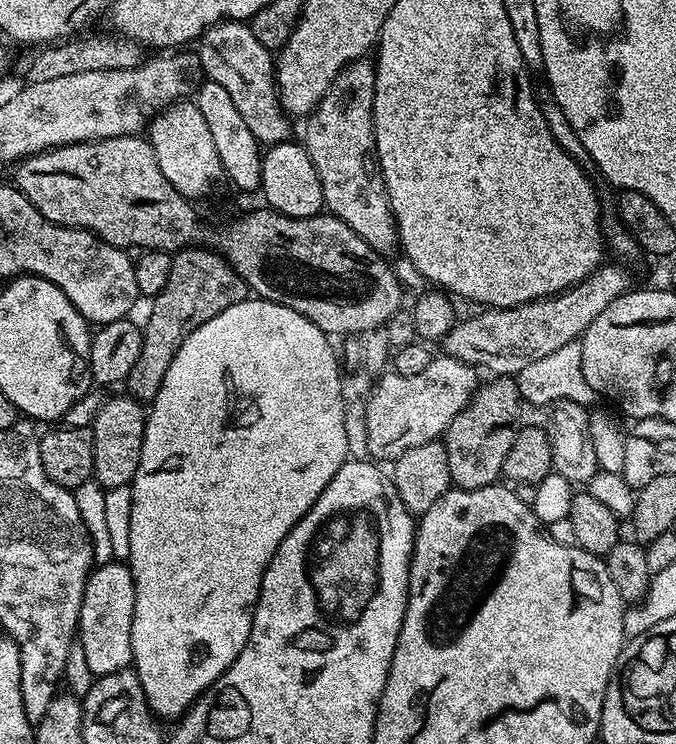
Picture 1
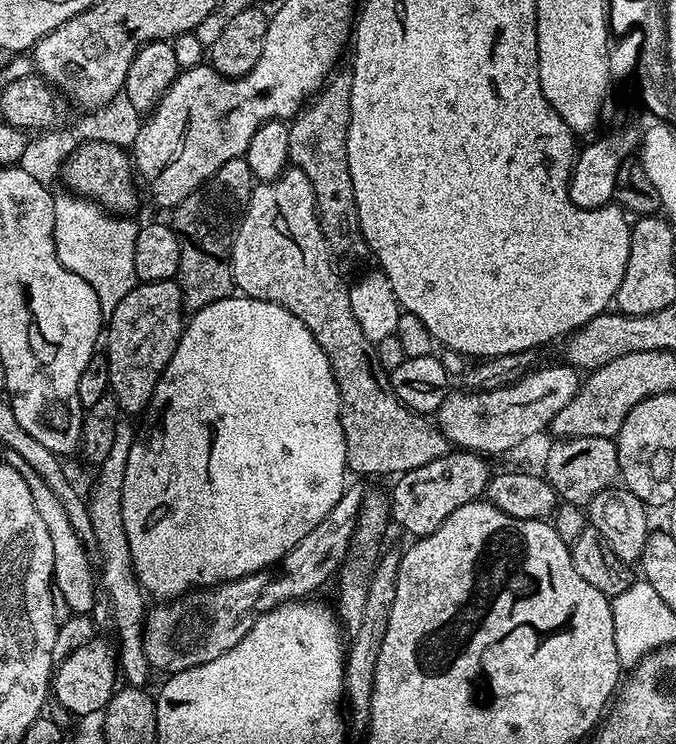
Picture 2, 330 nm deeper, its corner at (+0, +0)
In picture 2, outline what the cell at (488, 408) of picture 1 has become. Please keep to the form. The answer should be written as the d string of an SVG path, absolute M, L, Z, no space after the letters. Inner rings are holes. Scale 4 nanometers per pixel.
M449 450L442 458L434 458L434 462L426 462L426 466L418 466L418 470L410 470L399 477L400 480L392 488L390 493L390 516L409 532L409 537L419 538L434 534L458 506L466 506L471 500L479 500L485 495L490 469L483 455L467 450Z

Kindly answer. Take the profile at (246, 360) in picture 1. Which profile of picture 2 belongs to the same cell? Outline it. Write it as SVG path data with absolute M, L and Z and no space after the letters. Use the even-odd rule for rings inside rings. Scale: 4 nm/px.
M233 294L191 313L190 319L185 323L184 332L180 336L178 346L174 350L174 358L170 358L170 362L154 390L152 401L148 403L142 419L144 419L144 425L138 428L135 433L130 446L130 458L126 458L126 478L122 478L122 522L126 526L126 538L130 542L130 554L132 555L132 565L136 571L136 577L140 579L140 584L149 597L160 596L156 598L167 602L197 588L210 588L213 584L224 584L228 580L253 576L256 572L271 569L271 564L279 565L284 556L294 546L298 546L298 542L302 542L302 538L306 538L306 534L310 534L314 530L314 526L318 526L318 522L322 522L322 518L326 518L326 514L330 514L330 510L334 510L334 502L338 502L338 498L342 498L344 493L346 487L344 476L346 477L348 472L346 438L340 421L340 391L336 385L332 367L322 350L322 346L318 346L314 334L310 334L310 330L306 330L306 326L302 322L298 322L298 318L294 314L290 314L290 310L286 310L269 300L255 300L243 294Z

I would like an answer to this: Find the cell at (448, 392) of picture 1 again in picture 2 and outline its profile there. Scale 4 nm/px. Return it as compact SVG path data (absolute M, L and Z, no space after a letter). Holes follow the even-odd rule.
M560 362L557 368L543 368L543 366L537 367L529 376L523 376L516 384L511 384L505 388L499 388L493 392L469 392L467 390L449 391L448 397L442 402L440 411L438 413L438 427L441 432L444 433L445 438L448 440L449 445L455 446L460 450L467 450L470 452L478 452L481 454L489 454L488 452L508 452L511 448L516 448L519 444L527 442L531 436L536 436L540 431L547 429L552 423L554 414L558 414L558 410L562 410L562 406L566 406L566 402L570 402L570 398L574 398L574 394L580 390L582 383L582 376L577 369L569 366L567 363Z

